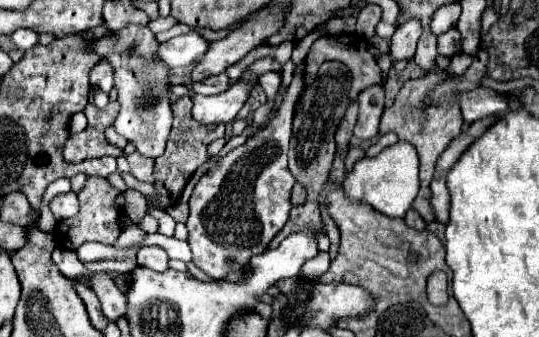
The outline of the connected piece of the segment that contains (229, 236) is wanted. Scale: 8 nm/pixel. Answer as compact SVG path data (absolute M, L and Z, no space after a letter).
M306 62L296 66L292 84L264 130L250 136L242 146L222 156L196 184L190 196L188 244L192 262L210 278L226 278L248 264L250 256L268 248L272 238L282 230L290 214L290 194L296 184L288 170L286 154L292 136L292 120L298 98L304 90Z

